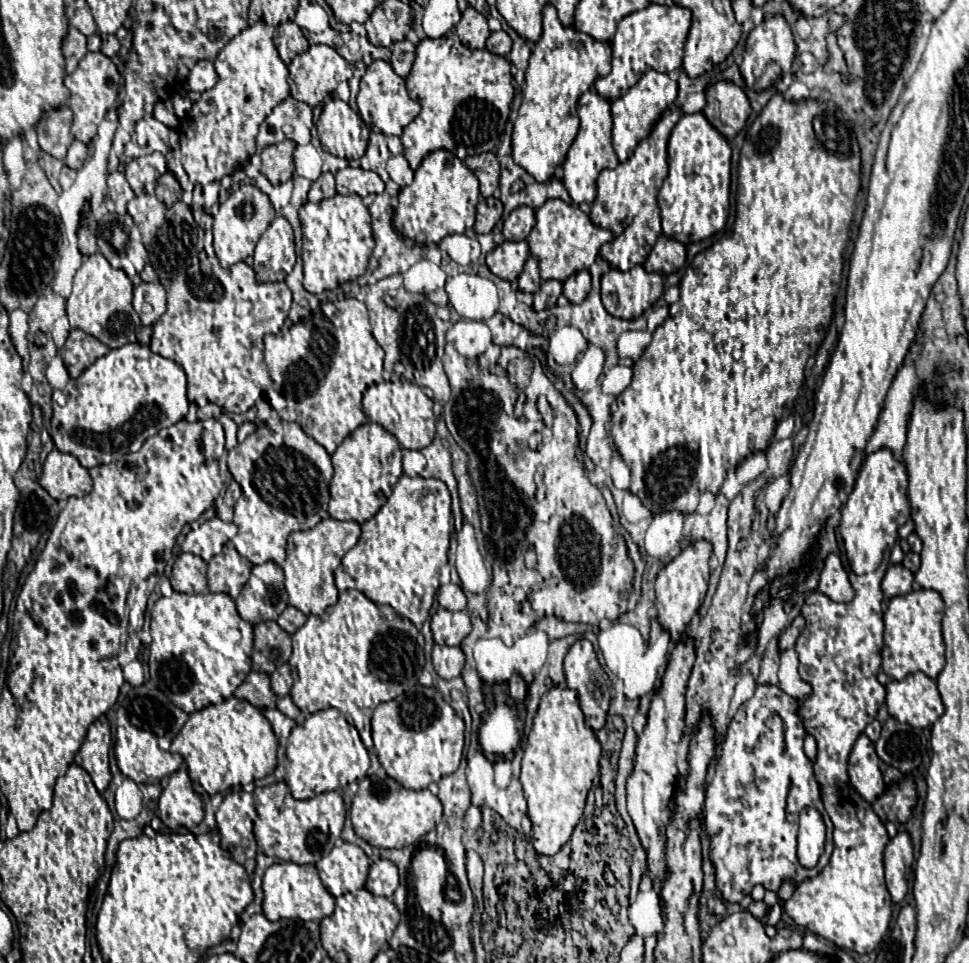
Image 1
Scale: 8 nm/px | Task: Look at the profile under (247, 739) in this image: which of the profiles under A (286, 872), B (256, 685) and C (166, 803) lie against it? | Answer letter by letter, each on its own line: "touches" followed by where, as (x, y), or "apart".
A: apart
B: touches (247, 701)
C: touches (188, 773)

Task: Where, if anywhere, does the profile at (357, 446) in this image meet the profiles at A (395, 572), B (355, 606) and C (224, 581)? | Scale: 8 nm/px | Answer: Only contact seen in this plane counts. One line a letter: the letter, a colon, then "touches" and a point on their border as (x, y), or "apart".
A: touches (385, 500)
B: apart
C: apart

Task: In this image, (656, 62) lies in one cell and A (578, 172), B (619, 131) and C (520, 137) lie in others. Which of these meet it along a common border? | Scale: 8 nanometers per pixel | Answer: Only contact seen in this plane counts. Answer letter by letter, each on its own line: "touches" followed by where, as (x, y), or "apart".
A: touches (601, 95)
B: touches (639, 79)
C: touches (610, 66)

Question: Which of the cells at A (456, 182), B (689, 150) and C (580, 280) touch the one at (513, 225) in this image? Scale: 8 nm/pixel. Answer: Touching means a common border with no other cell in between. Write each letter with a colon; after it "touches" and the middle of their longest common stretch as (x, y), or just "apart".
A: apart
B: apart
C: apart

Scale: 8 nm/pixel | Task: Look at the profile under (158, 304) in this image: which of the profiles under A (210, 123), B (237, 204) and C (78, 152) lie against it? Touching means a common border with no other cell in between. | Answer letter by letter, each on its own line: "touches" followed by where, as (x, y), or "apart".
A: apart
B: apart
C: apart

